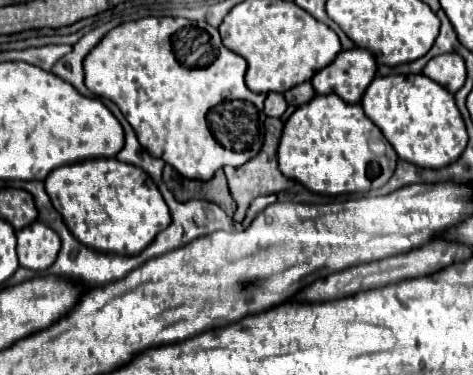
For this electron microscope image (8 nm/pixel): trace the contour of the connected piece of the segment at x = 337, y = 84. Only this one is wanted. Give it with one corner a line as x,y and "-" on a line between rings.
351,48
339,52
327,68
313,76
311,84
317,94
337,94
349,104
359,104
375,76
375,56
365,48

